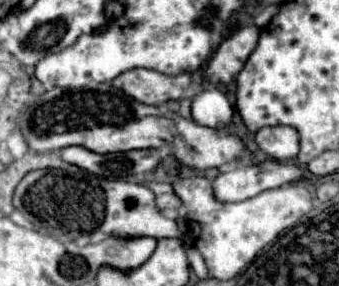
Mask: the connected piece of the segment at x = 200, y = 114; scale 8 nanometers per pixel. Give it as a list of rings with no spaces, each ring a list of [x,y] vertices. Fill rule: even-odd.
[[[209,88],[203,90],[199,94],[199,98],[193,100],[193,120],[201,126],[209,126],[215,130],[225,128],[227,124],[231,124],[233,120],[233,106],[229,104],[229,100],[225,98],[223,92],[219,92],[217,88]]]

